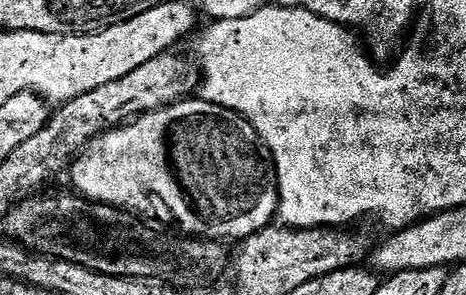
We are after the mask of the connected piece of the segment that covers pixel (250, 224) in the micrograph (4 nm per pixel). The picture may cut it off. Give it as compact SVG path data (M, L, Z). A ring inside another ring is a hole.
M197 99L145 113L90 141L71 162L72 188L93 203L111 205L130 214L142 213L153 221L174 221L182 234L193 239L244 239L269 228L278 216L279 198L270 162L259 148L257 132L231 110L204 99L193 100Z

